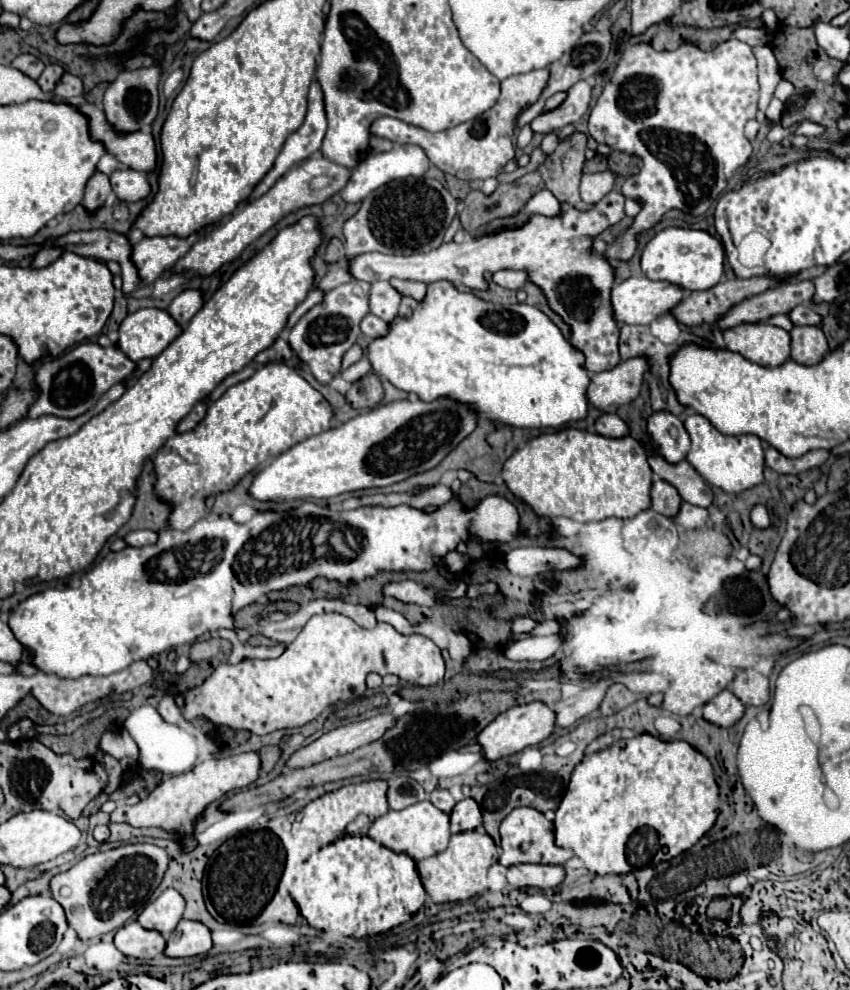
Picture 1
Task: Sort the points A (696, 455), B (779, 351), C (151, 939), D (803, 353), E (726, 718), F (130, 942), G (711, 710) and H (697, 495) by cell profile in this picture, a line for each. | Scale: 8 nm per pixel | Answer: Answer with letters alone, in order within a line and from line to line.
A
B
C F
D
E G
H

